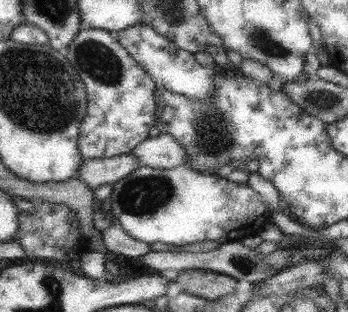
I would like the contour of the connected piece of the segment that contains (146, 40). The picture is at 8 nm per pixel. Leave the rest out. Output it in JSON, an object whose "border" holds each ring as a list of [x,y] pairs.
{"border":[[[130,26],[126,30],[118,30],[114,34],[116,42],[130,54],[132,60],[152,78],[156,88],[170,90],[174,94],[182,94],[190,100],[210,100],[214,96],[214,72],[212,68],[202,68],[200,64],[194,62],[194,54],[186,52],[182,48],[176,48],[170,40],[160,36],[152,26]]]}

